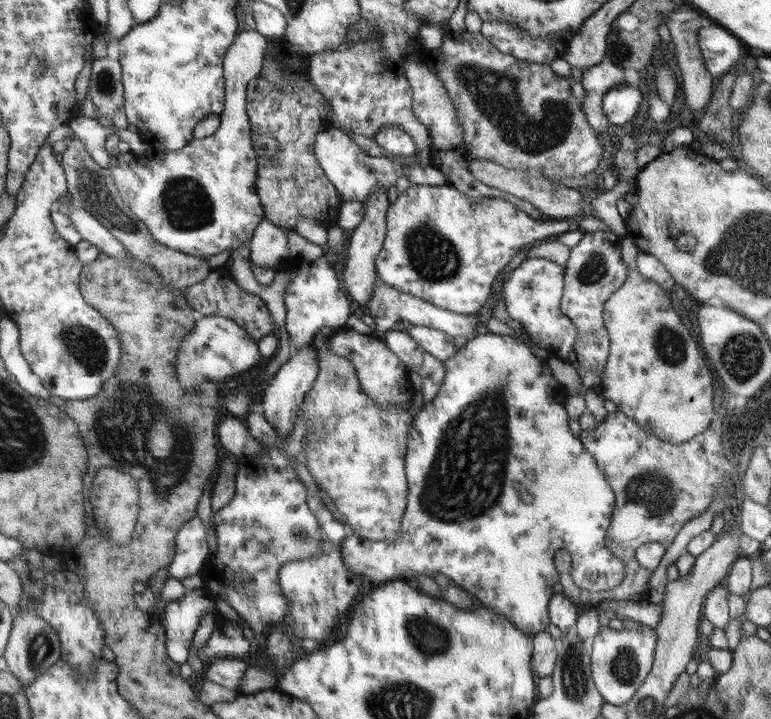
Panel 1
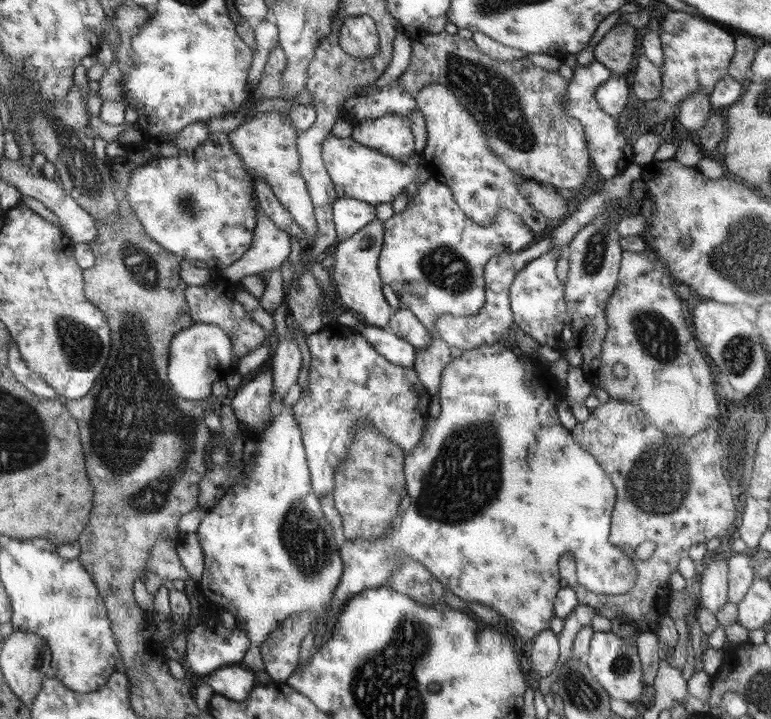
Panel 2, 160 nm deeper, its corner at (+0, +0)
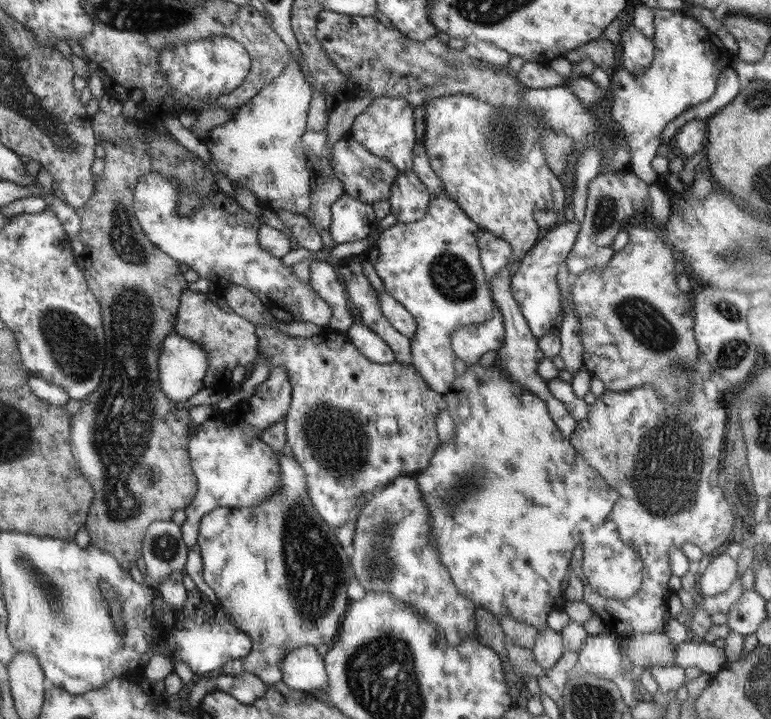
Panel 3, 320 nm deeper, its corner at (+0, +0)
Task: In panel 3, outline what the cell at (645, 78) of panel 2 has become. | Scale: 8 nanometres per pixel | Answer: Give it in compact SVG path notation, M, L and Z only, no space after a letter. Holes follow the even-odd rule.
M632 23L621 30L622 64L634 76L640 76L652 64L655 55L653 39L645 37Z

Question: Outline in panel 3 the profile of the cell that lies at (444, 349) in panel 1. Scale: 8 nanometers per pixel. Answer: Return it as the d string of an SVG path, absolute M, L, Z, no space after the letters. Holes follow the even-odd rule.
M384 289L377 291L380 312L388 319L388 322L407 338L411 340L416 336L417 322L415 315L410 314L401 302L398 302L391 294Z

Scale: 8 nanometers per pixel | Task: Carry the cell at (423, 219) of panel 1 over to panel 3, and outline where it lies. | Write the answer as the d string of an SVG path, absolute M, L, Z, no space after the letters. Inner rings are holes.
M446 193L435 194L435 196L432 196L432 199L430 200L424 219L410 223L410 225L406 223L396 223L395 225L390 226L388 230L384 230L366 258L372 262L376 274L380 279L382 279L382 282L384 283L383 289L387 291L388 294L391 294L398 302L401 302L410 314L415 315L417 329L415 330L416 336L411 340L411 364L414 366L415 370L418 370L432 390L439 391L442 394L447 393L451 389L451 385L454 384L458 377L456 370L454 369L454 360L456 360L458 355L454 352L454 348L451 346L451 334L461 326L480 324L481 322L486 322L495 316L495 301L491 294L490 284L487 282L486 272L483 271L482 251L478 244L480 229L480 226L463 211L463 208L455 202L455 199L450 198Z

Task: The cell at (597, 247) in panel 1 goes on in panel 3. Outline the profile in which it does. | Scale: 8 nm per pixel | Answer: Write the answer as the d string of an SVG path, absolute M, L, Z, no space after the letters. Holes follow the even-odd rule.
M622 169L620 172L602 171L589 183L586 194L586 216L580 225L579 238L574 248L568 253L564 265L568 268L570 276L575 278L586 274L587 270L606 268L608 261L615 253L612 244L620 231L630 218L643 215L646 204L650 204L649 184L644 182L631 169Z

